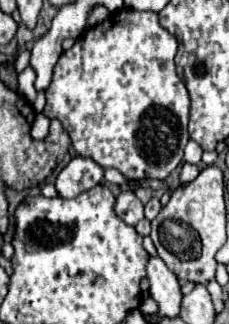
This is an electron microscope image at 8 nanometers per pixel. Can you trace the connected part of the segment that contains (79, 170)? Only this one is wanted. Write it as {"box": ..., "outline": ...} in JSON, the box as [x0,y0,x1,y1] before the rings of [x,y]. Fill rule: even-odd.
{"box":[56,158,100,198],"outline":[[[72,158],[70,164],[58,174],[56,190],[62,198],[76,198],[78,194],[100,184],[100,166],[92,158]]]}

